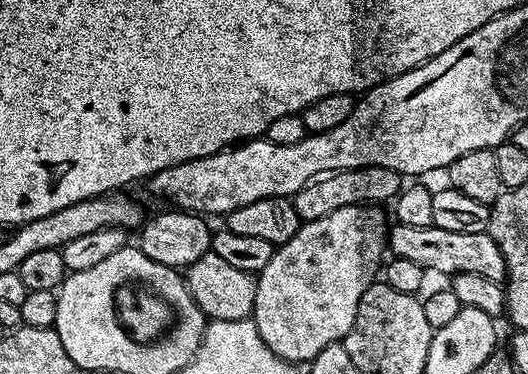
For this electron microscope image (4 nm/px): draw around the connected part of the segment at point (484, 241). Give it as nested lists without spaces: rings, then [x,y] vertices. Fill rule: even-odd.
[[[395,223],[389,231],[389,251],[396,259],[417,261],[428,272],[440,271],[444,277],[461,273],[477,273],[481,277],[489,277],[489,281],[503,283],[507,278],[505,257],[487,231],[481,233],[452,233],[449,229],[437,226],[418,227],[417,225],[401,225]]]

